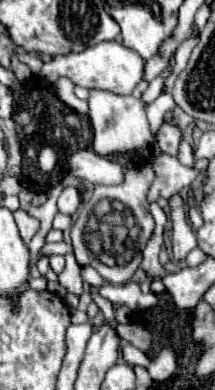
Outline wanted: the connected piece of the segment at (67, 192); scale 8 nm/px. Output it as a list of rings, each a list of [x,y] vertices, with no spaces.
[[[65,187],[57,199],[57,207],[59,207],[59,213],[65,213],[65,215],[75,215],[77,209],[81,205],[81,195],[75,187]]]

